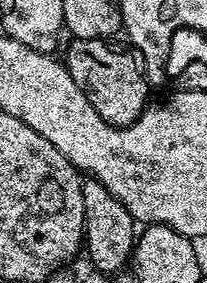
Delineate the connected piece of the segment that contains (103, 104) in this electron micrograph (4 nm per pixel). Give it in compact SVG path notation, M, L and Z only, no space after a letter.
M73 39L65 49L64 65L69 74L85 91L96 112L109 126L127 126L134 123L146 109L150 84L141 63L133 53L110 47L103 39Z

